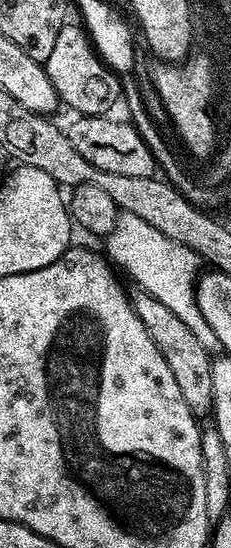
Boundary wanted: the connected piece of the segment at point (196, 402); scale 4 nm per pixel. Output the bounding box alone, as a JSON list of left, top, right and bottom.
[128,284,214,415]

